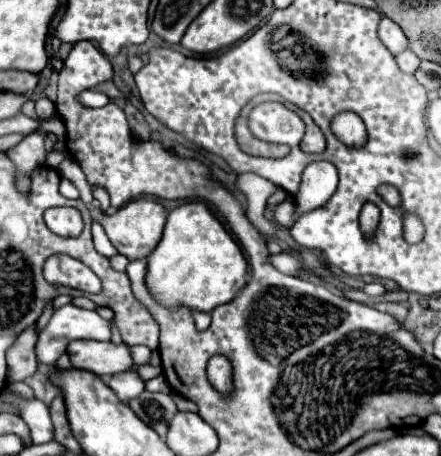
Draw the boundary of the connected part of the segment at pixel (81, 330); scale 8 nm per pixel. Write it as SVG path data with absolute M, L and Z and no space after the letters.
M64 305L52 315L44 331L38 335L36 359L42 365L54 367L70 341L74 339L110 341L110 337L112 337L110 321L102 319L96 311Z

